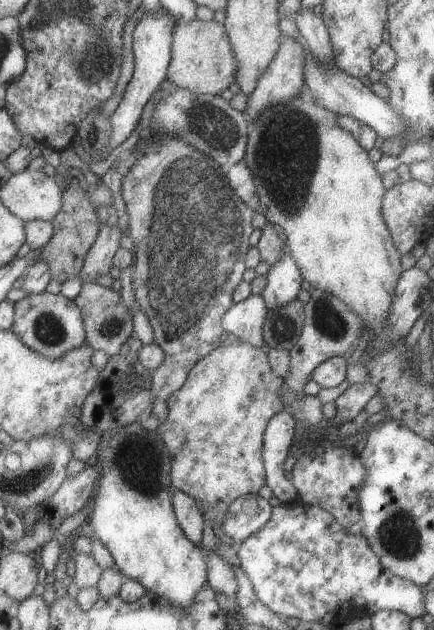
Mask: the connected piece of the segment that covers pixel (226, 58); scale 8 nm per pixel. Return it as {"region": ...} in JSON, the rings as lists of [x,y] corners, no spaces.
{"region":[[[193,19],[189,22],[177,23],[172,32],[172,45],[170,48],[171,61],[166,68],[166,80],[179,89],[187,89],[196,95],[209,93],[210,95],[219,95],[234,80],[236,71],[236,61],[228,41],[224,25],[210,21],[200,21]]]}

